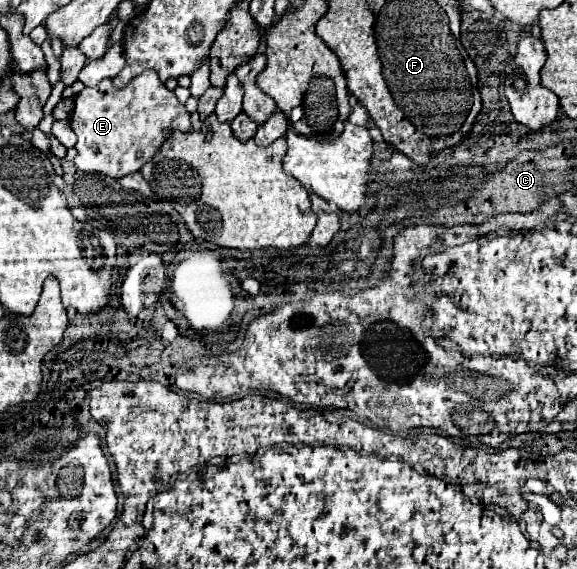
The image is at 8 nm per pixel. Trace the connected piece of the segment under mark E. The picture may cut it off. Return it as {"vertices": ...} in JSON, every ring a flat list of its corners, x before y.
{"vertices":[[145,70,143,74,135,76,133,82,123,90,117,90,111,80,103,80,95,88,83,88,75,96,75,110,69,124,77,134,75,148,79,156,75,158,75,166,85,174,103,174,117,180,139,172,147,162,151,162,151,158,161,150,163,142,171,136,171,130,181,130,181,132,193,130,185,106,177,100,177,96,171,90,167,90,159,82,159,76,153,70]]}

